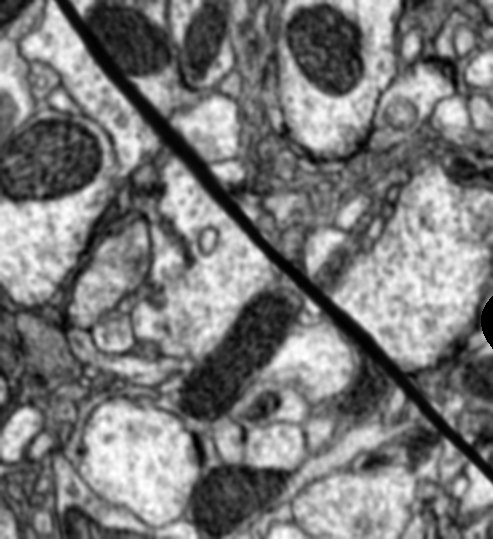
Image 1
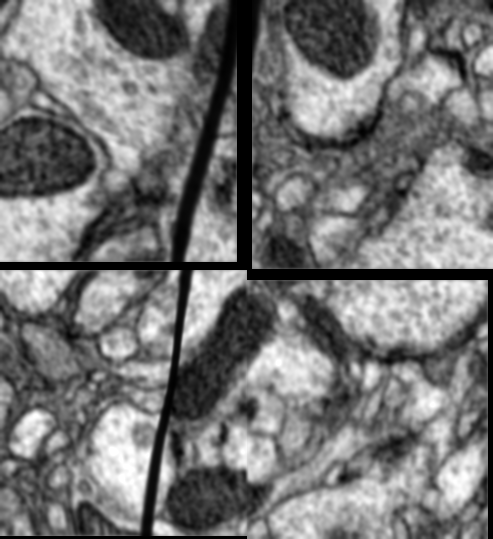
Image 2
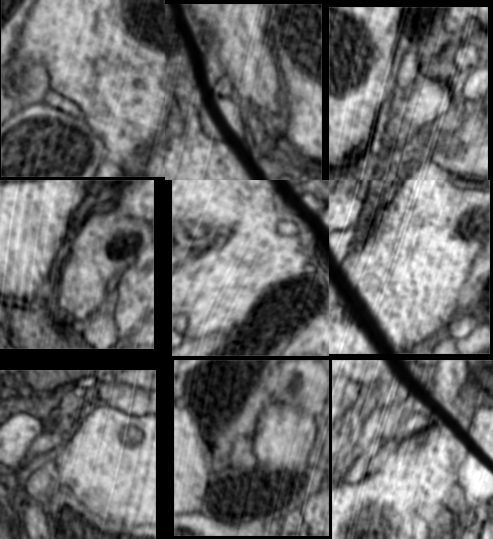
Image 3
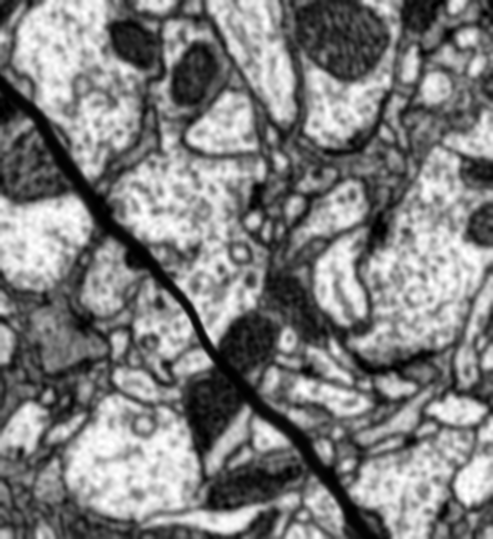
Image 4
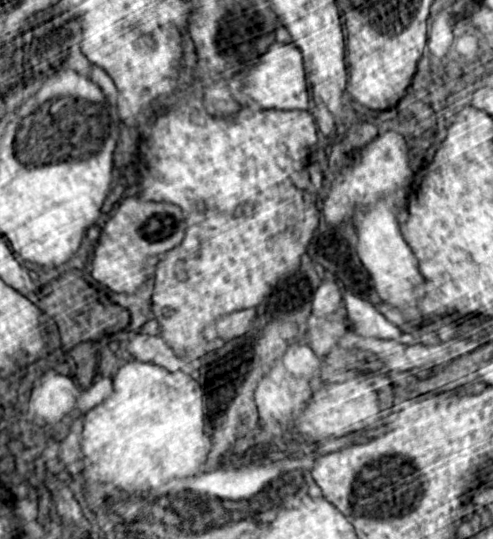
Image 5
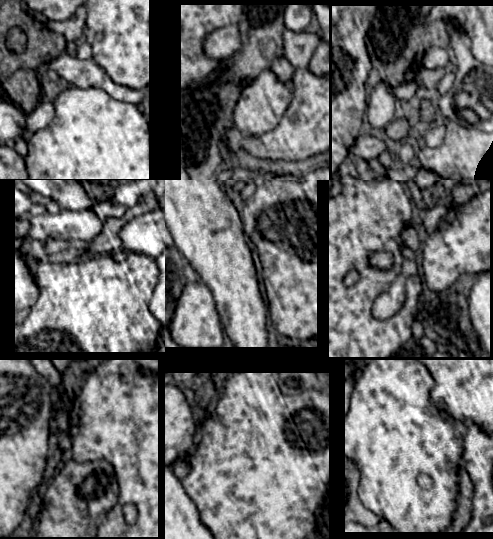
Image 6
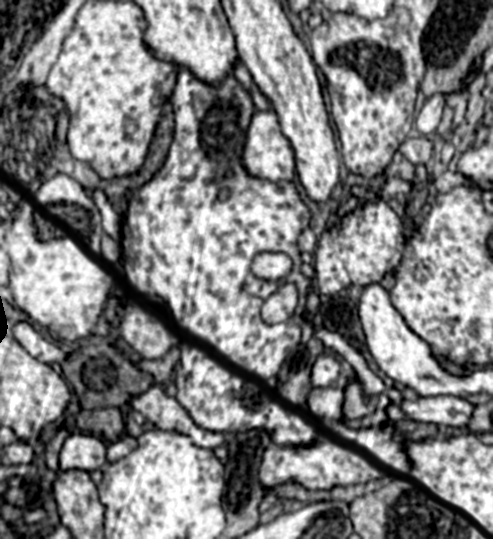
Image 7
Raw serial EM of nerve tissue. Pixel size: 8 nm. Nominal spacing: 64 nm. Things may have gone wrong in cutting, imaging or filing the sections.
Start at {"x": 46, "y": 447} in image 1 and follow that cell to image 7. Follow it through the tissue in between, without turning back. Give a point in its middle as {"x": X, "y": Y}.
{"x": 119, "y": 449}

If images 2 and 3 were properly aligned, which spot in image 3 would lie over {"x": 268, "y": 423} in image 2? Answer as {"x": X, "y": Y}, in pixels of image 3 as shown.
{"x": 311, "y": 401}

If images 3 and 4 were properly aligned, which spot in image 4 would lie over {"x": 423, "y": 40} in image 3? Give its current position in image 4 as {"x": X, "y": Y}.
{"x": 425, "y": 25}

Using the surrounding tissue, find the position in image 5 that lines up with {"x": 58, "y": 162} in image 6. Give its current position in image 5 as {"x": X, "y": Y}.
{"x": 110, "y": 437}

